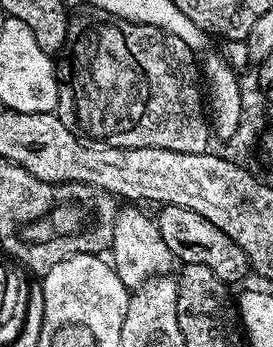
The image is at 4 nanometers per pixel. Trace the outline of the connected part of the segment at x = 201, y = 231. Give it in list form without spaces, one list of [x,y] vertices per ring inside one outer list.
[[[169,204],[163,205],[157,212],[160,213],[155,213],[154,219],[158,226],[158,234],[162,234],[162,242],[170,246],[172,255],[177,261],[206,266],[227,284],[232,284],[232,281],[249,273],[248,259],[242,248],[219,230],[218,226],[214,226],[214,222],[202,218],[202,214],[194,214],[194,210]]]

